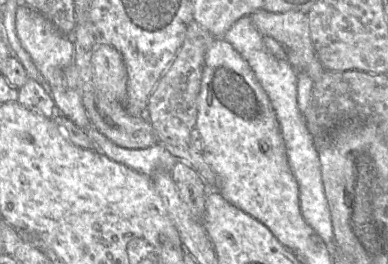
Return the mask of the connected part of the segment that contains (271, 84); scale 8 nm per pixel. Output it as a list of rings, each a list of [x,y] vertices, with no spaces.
[[[250,16],[237,20],[221,38],[229,42],[247,61],[269,97],[280,124],[290,167],[299,185],[300,210],[304,220],[325,244],[335,243],[331,212],[322,180],[320,154],[298,106],[296,70],[288,60],[277,59],[267,51],[264,36],[256,29]]]

